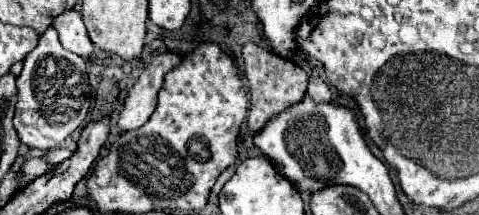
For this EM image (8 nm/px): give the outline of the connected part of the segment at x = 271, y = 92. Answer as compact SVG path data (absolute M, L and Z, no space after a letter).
M247 42L243 46L243 60L245 60L245 78L247 78L247 84L249 84L249 90L251 90L247 134L257 134L259 130L265 128L265 124L273 116L281 114L285 108L291 108L293 104L303 100L303 96L307 92L309 76L295 62L277 56L277 54L257 46L255 42Z

